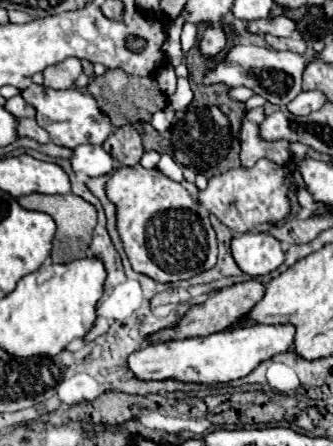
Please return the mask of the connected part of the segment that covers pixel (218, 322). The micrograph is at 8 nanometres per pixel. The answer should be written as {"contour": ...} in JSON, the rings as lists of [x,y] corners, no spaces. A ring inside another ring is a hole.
{"contour":[[[247,280],[241,284],[233,284],[227,288],[217,290],[209,300],[205,300],[199,306],[193,306],[185,312],[185,316],[177,322],[177,326],[171,328],[161,328],[159,332],[149,334],[145,340],[149,344],[157,342],[157,340],[175,340],[175,338],[195,338],[195,336],[209,336],[213,332],[221,332],[225,328],[229,328],[231,324],[235,324],[239,318],[245,316],[245,312],[249,312],[249,308],[253,308],[253,304],[257,304],[261,300],[261,296],[265,294],[265,286],[259,280]]]}

